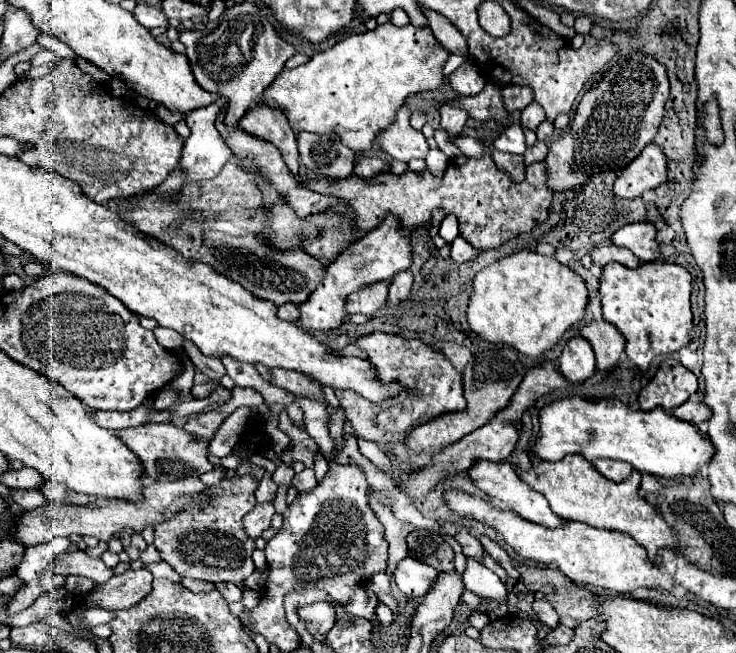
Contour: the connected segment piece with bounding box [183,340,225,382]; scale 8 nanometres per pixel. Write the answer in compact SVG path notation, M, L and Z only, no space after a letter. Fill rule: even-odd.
M185 340L185 346L183 346L185 354L191 358L191 362L207 376L211 378L213 382L219 382L223 376L225 376L225 368L223 368L223 362L219 358L211 358L211 356L203 356L199 352L199 348L195 344L191 344L191 340Z

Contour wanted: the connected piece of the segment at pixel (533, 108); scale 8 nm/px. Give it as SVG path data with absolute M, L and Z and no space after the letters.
M531 102L523 112L521 112L521 126L529 130L537 130L537 126L545 120L545 112L537 102Z

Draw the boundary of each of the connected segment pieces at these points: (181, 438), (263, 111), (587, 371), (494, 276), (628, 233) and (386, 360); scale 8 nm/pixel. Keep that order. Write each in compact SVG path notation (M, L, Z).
M165 422L165 424L145 424L137 428L127 428L119 430L117 436L141 458L145 476L161 482L171 482L179 478L189 478L189 476L201 476L203 472L213 470L213 464L209 462L209 442L207 440L197 440L195 434Z
M255 106L251 108L237 124L243 132L271 142L273 146L277 146L277 150L281 152L289 172L293 172L293 176L299 174L299 150L297 150L297 136L295 132L289 128L287 116L281 110L275 108L267 108L267 106Z
M583 336L571 338L557 360L557 370L571 384L589 380L595 374L595 356L591 344Z
M521 250L477 272L467 322L483 340L511 346L529 358L539 358L559 344L565 330L583 320L585 306L587 286L579 274L555 258Z
M649 222L625 224L613 234L613 244L631 250L641 262L653 262L659 258L659 244L655 242L655 226Z
M385 332L367 334L357 344L369 354L369 360L377 366L381 382L397 380L399 384L409 388L407 392L403 390L399 396L381 404L373 404L351 390L337 390L337 398L343 404L347 418L357 436L377 442L391 452L393 444L403 442L403 438L407 436L407 430L413 430L417 424L429 422L443 412L465 408L461 374L451 366L445 354L433 348L431 344L419 338L405 338L399 334L385 334Z

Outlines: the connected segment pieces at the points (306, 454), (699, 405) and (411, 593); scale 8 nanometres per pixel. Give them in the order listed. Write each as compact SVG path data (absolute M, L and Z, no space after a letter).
M289 422L289 430L285 430L285 432L287 432L287 436L289 436L291 442L293 442L291 452L289 452L289 454L283 454L285 464L291 466L293 460L299 460L299 462L303 462L307 468L313 468L313 456L315 456L315 452L317 452L317 444L311 440L311 436L307 436L305 430L293 426L291 422Z
M689 398L683 406L673 410L673 416L679 418L679 420L685 420L685 422L691 422L691 424L699 426L701 422L711 418L711 410L703 402L699 402L697 398Z
M405 558L405 560L399 562L399 566L397 566L395 574L393 574L393 580L395 580L397 588L407 598L423 600L423 596L427 596L427 592L435 584L437 576L439 576L439 570L435 570L435 568L431 568L431 566L423 564L423 562Z

